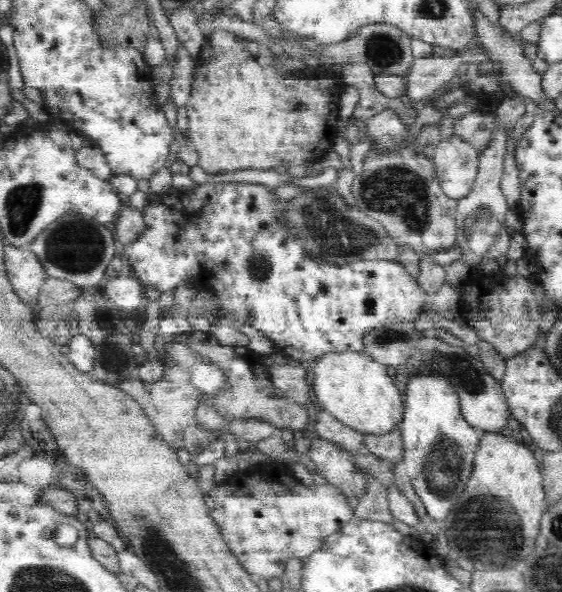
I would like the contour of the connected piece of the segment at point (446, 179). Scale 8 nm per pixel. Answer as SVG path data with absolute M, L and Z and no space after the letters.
M458 136L443 138L435 146L433 164L448 197L462 199L472 191L479 170L478 154L472 144Z

